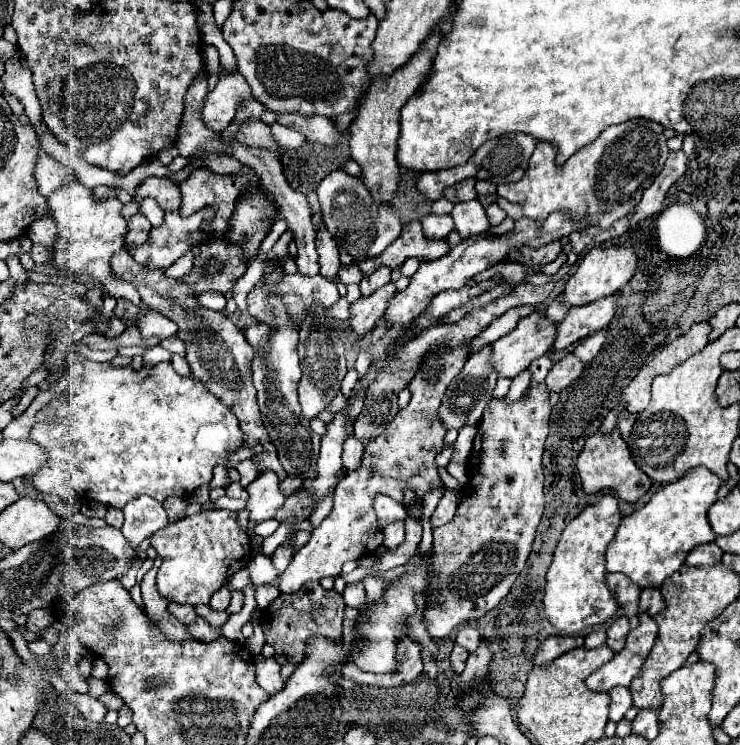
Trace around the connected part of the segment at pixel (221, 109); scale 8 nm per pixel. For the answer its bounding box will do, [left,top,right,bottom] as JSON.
[203,74,251,132]

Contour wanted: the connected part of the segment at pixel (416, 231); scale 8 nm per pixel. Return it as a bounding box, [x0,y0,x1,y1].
[357,222,449,276]

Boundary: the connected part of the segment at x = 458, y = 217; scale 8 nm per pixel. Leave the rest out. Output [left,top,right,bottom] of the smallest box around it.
[451,200,489,238]

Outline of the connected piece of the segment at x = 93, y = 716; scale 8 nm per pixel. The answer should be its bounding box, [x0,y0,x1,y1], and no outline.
[65,692,107,722]

